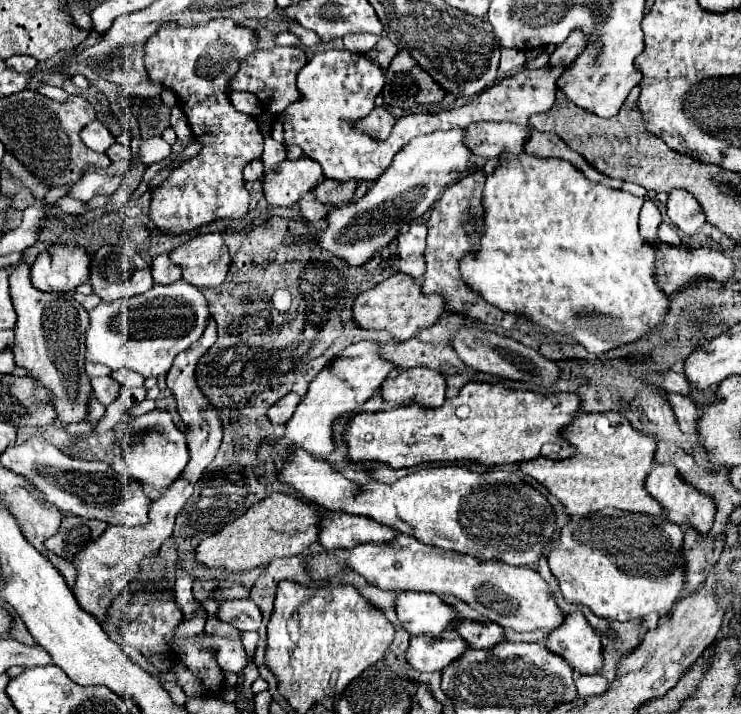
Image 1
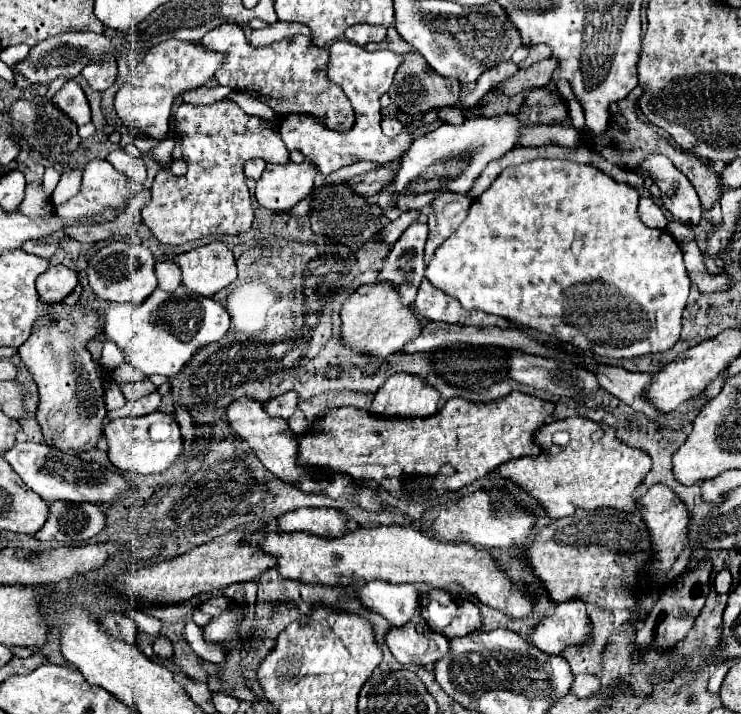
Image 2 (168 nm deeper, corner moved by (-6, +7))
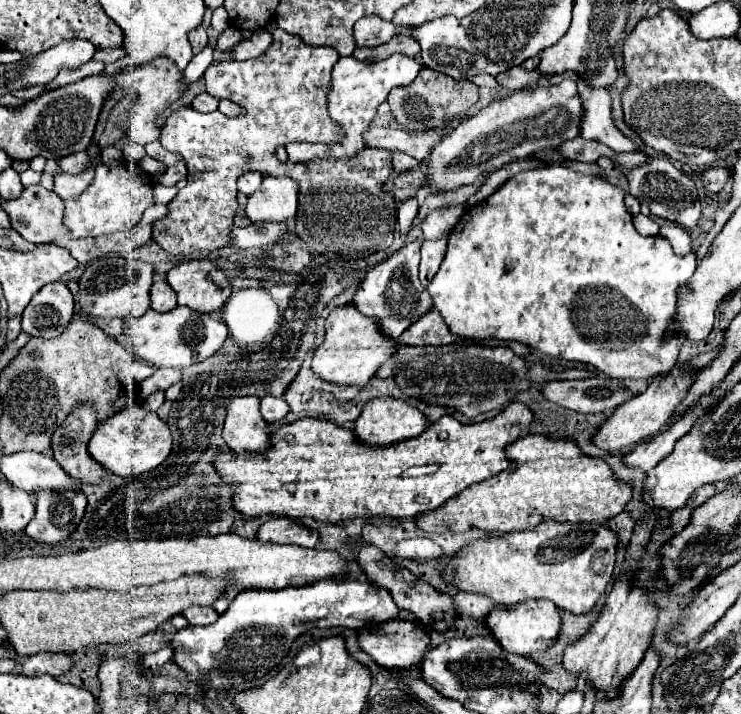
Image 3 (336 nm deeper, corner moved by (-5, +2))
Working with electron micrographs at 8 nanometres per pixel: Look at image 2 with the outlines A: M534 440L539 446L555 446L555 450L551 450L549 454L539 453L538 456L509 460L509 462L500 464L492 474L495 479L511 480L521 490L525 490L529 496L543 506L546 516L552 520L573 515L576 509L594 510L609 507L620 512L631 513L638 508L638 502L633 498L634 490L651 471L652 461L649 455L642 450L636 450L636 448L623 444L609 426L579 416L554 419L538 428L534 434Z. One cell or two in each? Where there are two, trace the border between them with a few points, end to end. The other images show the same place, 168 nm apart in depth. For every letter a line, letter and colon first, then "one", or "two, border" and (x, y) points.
A: one

